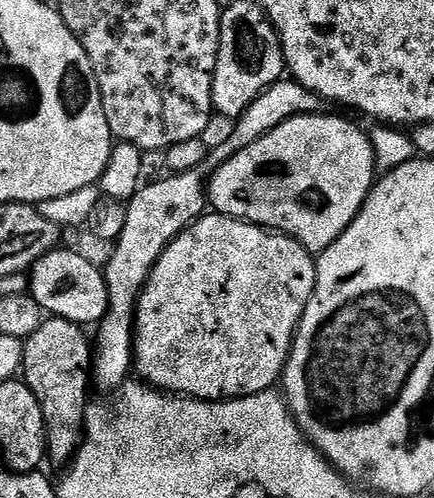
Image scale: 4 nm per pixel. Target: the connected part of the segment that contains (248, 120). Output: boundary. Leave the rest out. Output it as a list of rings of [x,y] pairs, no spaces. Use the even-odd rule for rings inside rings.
[[[282,78],[278,82],[275,82],[265,92],[261,94],[246,109],[234,126],[232,135],[228,140],[225,140],[220,147],[208,150],[208,154],[204,161],[197,166],[196,169],[190,170],[183,174],[168,175],[167,178],[153,182],[146,186],[139,187],[134,195],[126,203],[126,218],[123,232],[114,244],[112,245],[113,252],[107,262],[107,266],[104,265],[104,278],[106,280],[107,290],[107,312],[102,320],[97,324],[95,332],[97,332],[96,338],[93,338],[93,351],[92,351],[92,383],[98,390],[111,390],[114,391],[123,386],[133,370],[134,365],[134,321],[135,321],[135,309],[139,303],[139,297],[143,293],[144,284],[148,282],[148,276],[152,272],[152,268],[155,267],[157,260],[164,252],[164,248],[168,246],[185,227],[191,225],[202,217],[206,211],[208,201],[206,194],[206,185],[211,177],[215,174],[216,169],[225,164],[225,161],[232,159],[237,152],[243,151],[253,144],[261,136],[267,135],[273,128],[279,127],[285,120],[293,118],[297,115],[318,114],[324,109],[324,101],[319,95],[309,92],[303,85],[296,82],[291,78]]]

